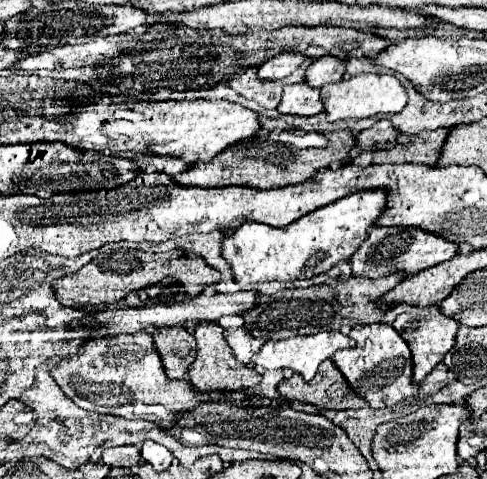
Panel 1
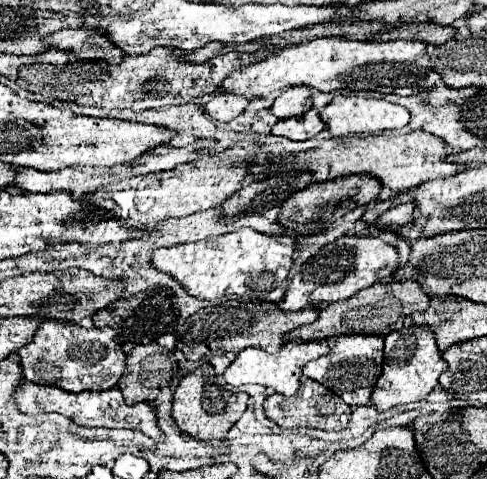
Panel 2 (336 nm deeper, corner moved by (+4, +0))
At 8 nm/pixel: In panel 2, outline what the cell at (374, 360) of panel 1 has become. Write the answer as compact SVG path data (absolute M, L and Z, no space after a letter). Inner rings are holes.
M334 336L326 338L330 352L318 360L312 360L304 366L302 374L310 380L320 382L334 394L338 394L348 406L364 406L370 404L370 394L374 390L374 382L378 380L378 374L382 374L382 336Z

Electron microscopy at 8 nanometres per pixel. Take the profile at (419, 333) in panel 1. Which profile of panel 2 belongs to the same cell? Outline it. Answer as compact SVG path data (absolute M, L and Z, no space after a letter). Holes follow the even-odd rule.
M404 326L384 338L384 364L382 376L378 378L370 402L376 406L378 412L386 412L398 406L406 406L410 402L426 400L426 396L438 384L440 374L446 370L446 362L434 342L434 336L426 326Z

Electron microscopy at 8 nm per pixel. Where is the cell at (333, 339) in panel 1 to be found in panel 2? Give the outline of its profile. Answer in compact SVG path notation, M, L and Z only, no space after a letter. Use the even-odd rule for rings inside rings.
M302 342L302 344L286 344L282 350L268 354L264 350L258 348L246 348L242 350L234 362L226 368L224 372L224 380L230 386L242 386L242 384L262 384L266 388L272 388L278 394L284 396L294 396L298 392L300 386L300 376L302 376L302 368L306 362L316 360L320 356L328 354L328 346L326 342Z

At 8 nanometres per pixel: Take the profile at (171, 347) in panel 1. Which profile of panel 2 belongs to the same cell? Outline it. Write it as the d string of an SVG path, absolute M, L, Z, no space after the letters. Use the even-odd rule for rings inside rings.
M152 342L152 344L134 346L126 354L126 370L124 370L122 378L118 380L118 388L120 388L126 404L134 406L138 402L154 402L162 388L176 386L178 380L180 380L180 370L178 370L178 362L176 362L174 352Z

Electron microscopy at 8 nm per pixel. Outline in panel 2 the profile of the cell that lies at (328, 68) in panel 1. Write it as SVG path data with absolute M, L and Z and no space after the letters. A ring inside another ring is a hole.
M296 86L296 88L288 88L284 90L272 104L272 114L278 120L286 120L286 118L300 118L304 112L308 112L312 108L312 98L310 98L310 90Z

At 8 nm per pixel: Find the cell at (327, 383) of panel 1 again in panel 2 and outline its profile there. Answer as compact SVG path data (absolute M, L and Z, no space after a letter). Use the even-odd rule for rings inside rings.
M304 380L298 388L298 394L292 398L286 398L282 394L272 394L264 400L264 412L266 416L276 422L280 428L320 428L320 430L344 430L350 420L350 406L344 404L334 392L326 390L316 380Z

